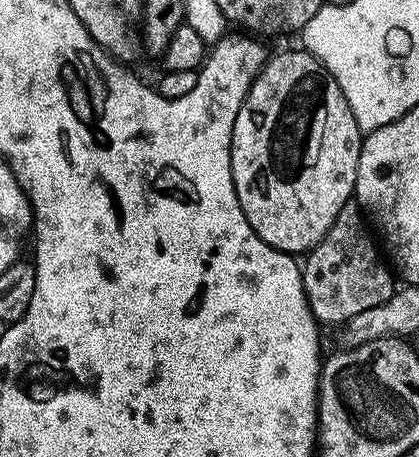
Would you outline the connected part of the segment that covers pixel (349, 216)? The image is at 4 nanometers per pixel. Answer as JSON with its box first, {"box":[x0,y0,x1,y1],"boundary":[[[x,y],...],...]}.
{"box":[303,201,398,323],"boundary":[[[355,201],[347,202],[330,232],[303,259],[304,291],[317,323],[346,323],[358,312],[366,312],[366,308],[374,308],[374,304],[382,304],[396,293],[398,283],[392,279],[367,225],[361,207]]]}

